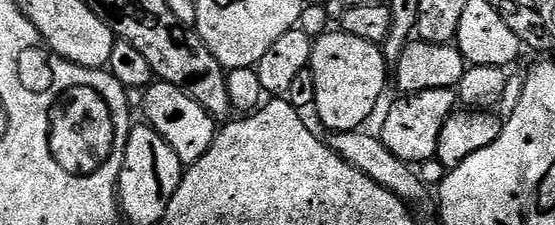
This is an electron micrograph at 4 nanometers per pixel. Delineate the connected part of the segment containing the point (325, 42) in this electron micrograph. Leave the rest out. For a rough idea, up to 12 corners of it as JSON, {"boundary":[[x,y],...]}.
{"boundary":[[340,28],[313,43],[327,131],[365,126],[385,90],[381,46]]}

